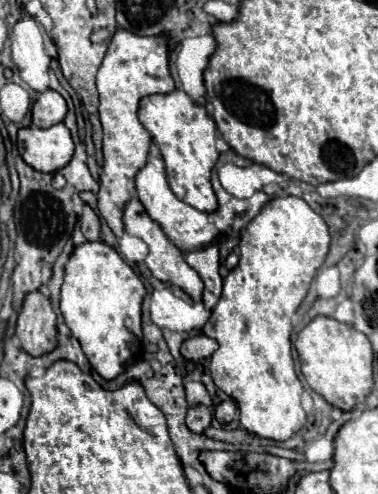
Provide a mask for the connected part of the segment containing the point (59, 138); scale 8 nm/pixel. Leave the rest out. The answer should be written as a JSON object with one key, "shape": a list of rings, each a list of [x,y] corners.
{"shape":[[[64,123],[48,129],[26,127],[18,131],[18,151],[22,159],[40,173],[56,173],[74,155],[74,141]]]}

